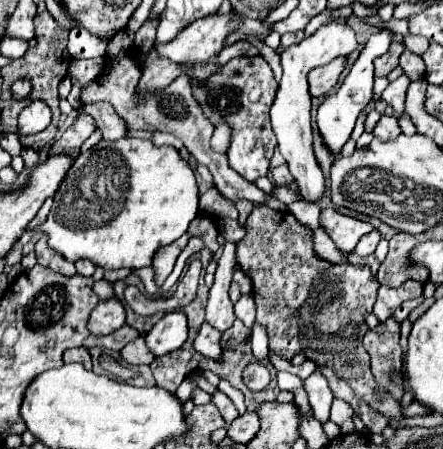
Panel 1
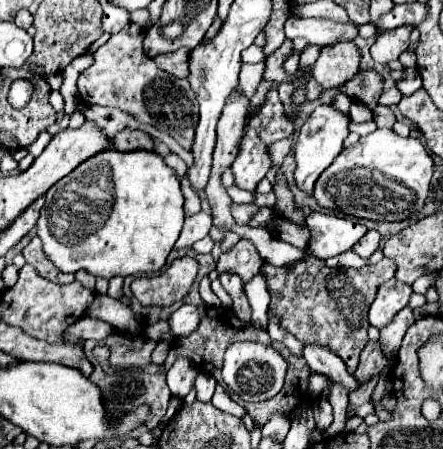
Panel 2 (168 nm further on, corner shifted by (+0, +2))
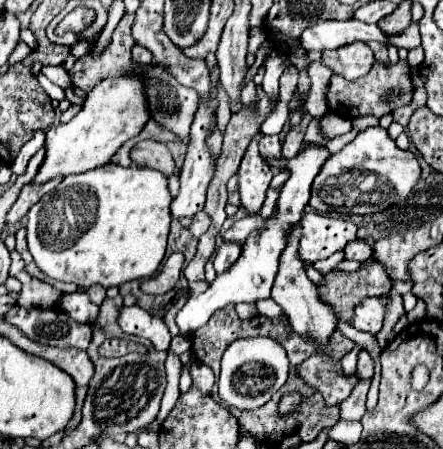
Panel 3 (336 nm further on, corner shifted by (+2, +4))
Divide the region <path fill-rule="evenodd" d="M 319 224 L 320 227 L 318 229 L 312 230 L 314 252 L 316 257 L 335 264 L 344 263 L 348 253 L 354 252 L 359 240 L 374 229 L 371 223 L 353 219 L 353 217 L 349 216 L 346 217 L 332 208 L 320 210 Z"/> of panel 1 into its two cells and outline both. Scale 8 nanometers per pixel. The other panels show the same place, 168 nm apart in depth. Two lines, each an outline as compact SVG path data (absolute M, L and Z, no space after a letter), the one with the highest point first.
M332 208L320 210L319 224L335 243L338 252L346 255L354 252L359 240L374 229L371 223L346 217Z
M322 227L312 230L313 249L316 257L330 261L331 263L344 263L346 254L341 254L335 247L335 243L327 236Z

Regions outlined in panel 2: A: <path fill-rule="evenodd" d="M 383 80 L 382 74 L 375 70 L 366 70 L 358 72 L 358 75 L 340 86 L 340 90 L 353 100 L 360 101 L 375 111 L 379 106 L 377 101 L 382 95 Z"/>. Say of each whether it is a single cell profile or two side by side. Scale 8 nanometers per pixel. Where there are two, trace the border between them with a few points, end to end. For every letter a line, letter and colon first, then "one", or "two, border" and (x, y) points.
A: one

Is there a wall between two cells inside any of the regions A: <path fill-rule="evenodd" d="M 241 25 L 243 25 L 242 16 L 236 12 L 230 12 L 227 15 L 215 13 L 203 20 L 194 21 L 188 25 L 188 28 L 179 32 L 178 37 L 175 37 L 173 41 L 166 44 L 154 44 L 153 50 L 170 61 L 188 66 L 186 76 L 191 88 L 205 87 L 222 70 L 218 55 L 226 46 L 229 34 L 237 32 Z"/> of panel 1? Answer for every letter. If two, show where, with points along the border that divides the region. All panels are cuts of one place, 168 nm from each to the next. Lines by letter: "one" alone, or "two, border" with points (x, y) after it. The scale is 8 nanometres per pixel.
A: one

